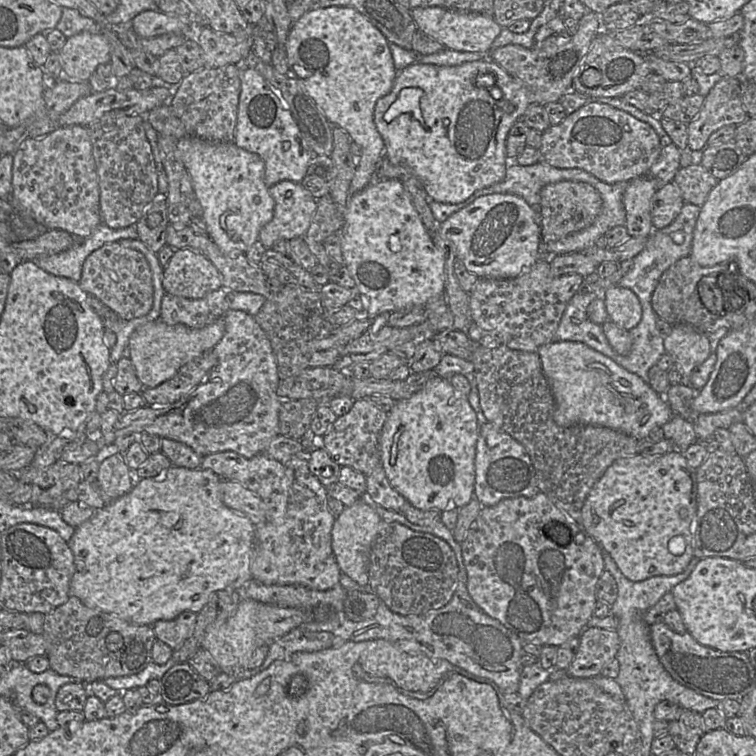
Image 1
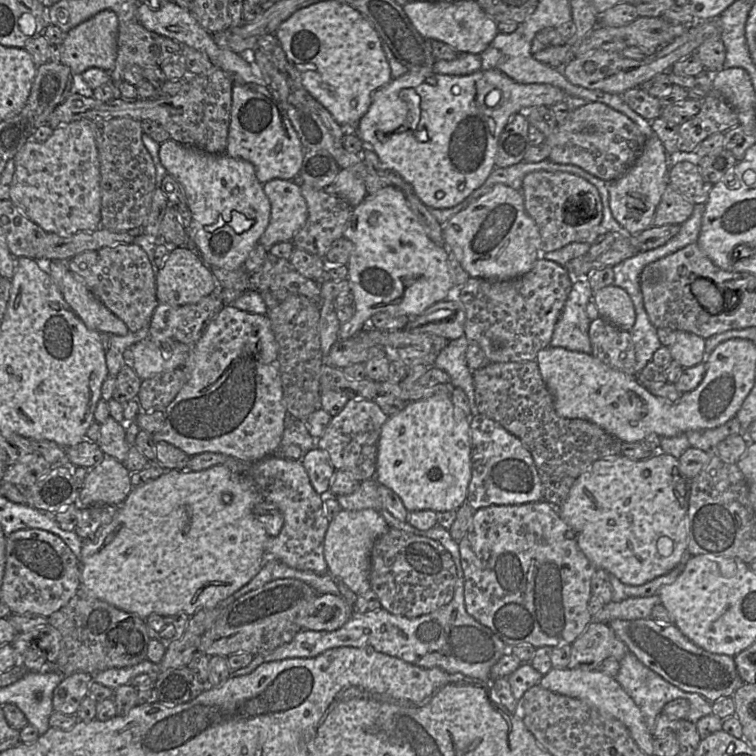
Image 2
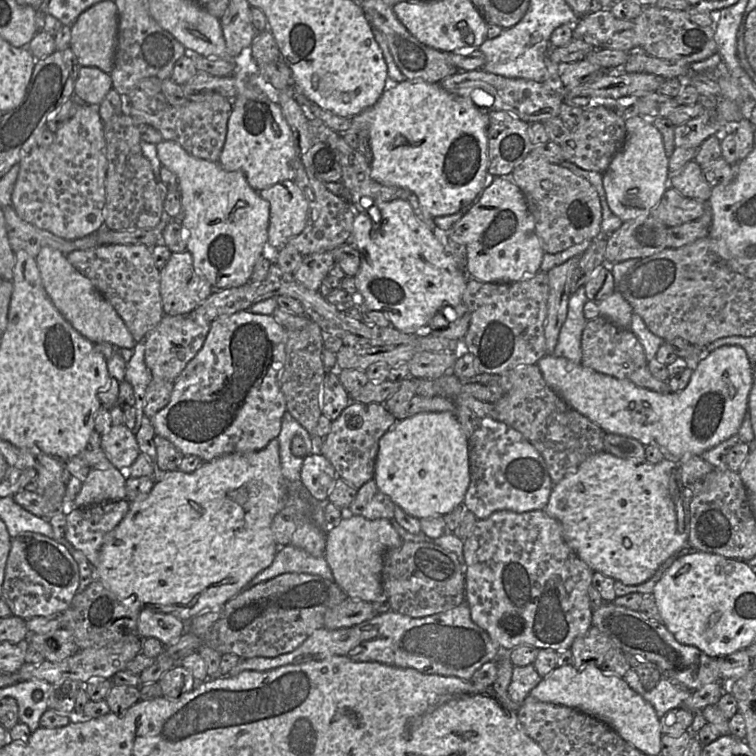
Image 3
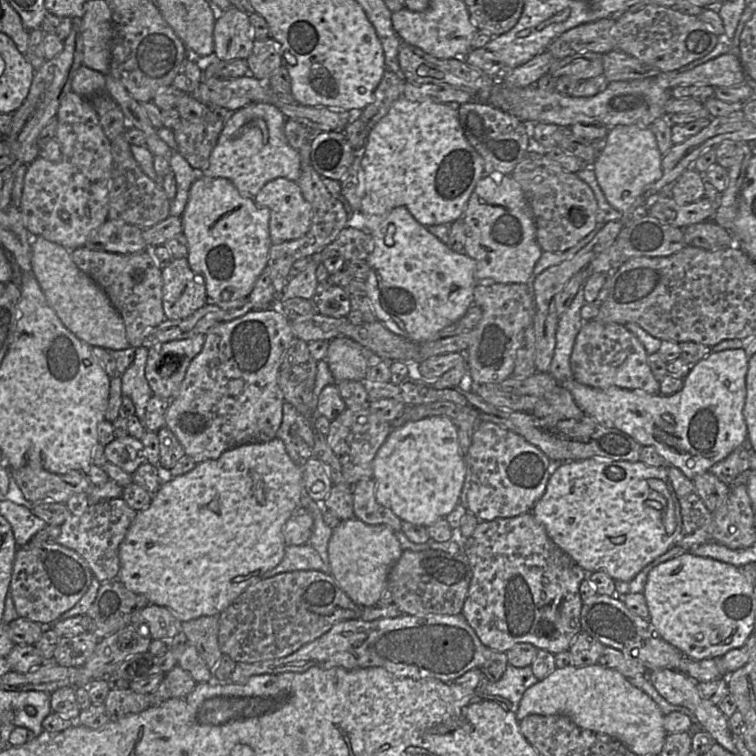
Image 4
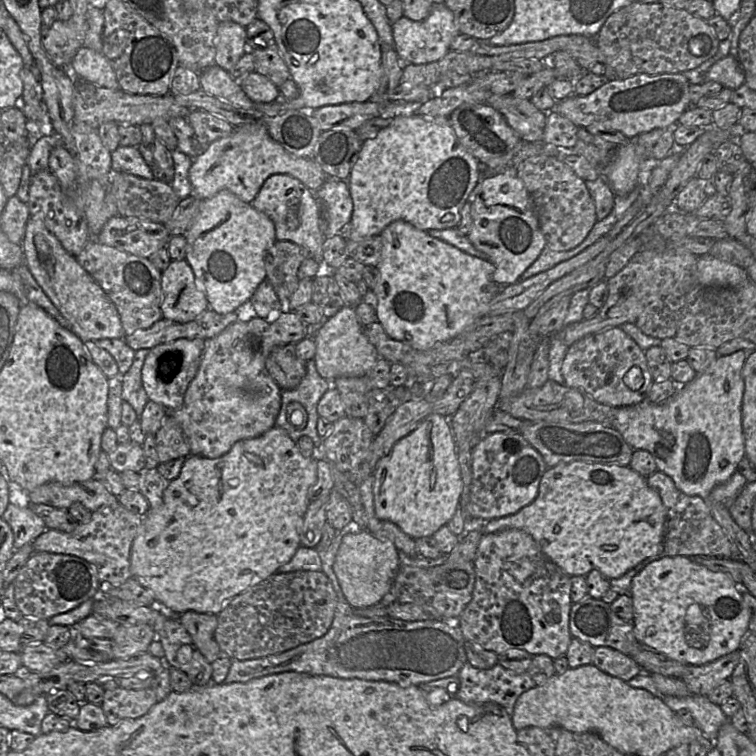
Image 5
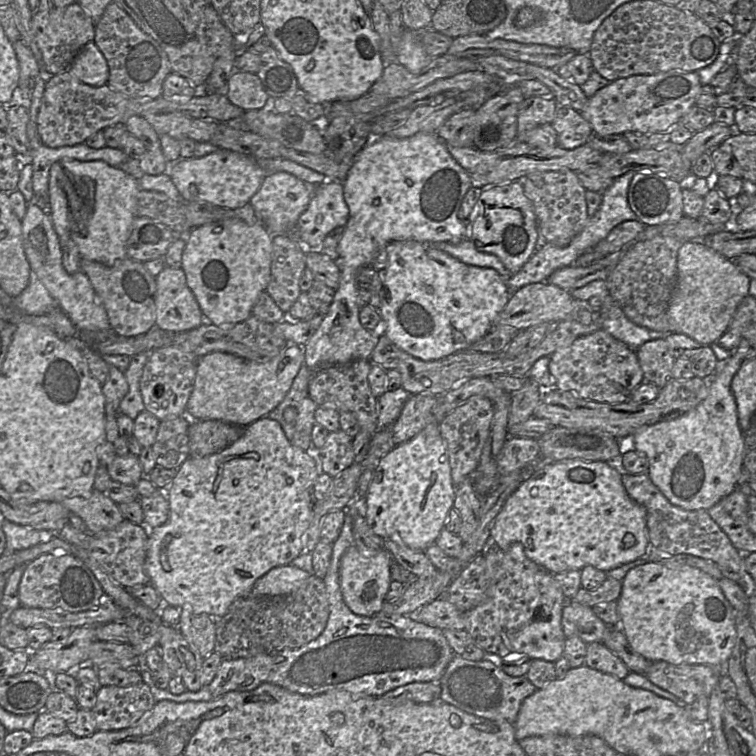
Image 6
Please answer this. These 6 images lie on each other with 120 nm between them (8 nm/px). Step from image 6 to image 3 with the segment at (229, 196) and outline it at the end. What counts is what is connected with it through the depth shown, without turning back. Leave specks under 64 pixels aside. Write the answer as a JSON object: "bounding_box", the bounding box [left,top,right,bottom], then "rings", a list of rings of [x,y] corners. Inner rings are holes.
{"bounding_box":[218,82,296,192],"rings":[[[249,82],[233,102],[226,140],[218,160],[226,171],[242,171],[257,192],[283,180],[294,180],[296,150],[290,126],[279,103],[272,102],[265,91]]]}

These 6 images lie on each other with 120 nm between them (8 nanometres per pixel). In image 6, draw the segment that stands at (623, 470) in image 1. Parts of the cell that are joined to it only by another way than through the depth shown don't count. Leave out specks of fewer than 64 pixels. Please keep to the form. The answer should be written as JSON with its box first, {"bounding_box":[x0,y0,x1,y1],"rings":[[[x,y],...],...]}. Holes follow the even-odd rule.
{"bounding_box":[490,460,650,574],"rings":[[[562,460],[553,463],[540,465],[534,473],[524,480],[518,488],[507,498],[501,511],[494,520],[491,529],[490,545],[502,550],[507,550],[513,543],[519,542],[524,547],[525,555],[536,564],[542,566],[552,574],[567,572],[570,570],[582,570],[586,566],[608,572],[626,563],[635,561],[646,555],[650,548],[648,529],[646,525],[646,509],[632,500],[627,494],[622,483],[622,472],[614,466],[604,461],[585,461],[585,460]]]}

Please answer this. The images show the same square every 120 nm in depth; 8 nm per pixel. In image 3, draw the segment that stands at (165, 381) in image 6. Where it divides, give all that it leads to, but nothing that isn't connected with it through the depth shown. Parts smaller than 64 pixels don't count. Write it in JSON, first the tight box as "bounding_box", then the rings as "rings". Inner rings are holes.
{"bounding_box":[142,313,211,382],"rings":[[[165,313],[159,324],[142,340],[145,343],[145,363],[153,377],[175,382],[188,362],[202,348],[210,326],[211,323],[197,323],[189,313],[178,315]]]}

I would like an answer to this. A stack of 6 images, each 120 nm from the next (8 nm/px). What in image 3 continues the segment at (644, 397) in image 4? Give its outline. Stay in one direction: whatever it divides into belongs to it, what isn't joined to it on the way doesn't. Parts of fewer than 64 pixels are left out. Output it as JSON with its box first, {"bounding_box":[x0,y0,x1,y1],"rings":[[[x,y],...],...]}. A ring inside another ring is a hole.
{"bounding_box":[538,345,752,463],"rings":[[[724,345],[716,350],[712,351],[704,358],[702,358],[696,367],[693,369],[693,373],[691,375],[690,381],[686,388],[679,392],[670,392],[667,394],[657,393],[646,388],[639,387],[632,383],[627,379],[617,379],[615,377],[605,375],[599,373],[591,368],[583,366],[581,363],[576,364],[564,357],[555,357],[552,355],[545,355],[538,361],[538,366],[541,370],[543,378],[545,379],[546,383],[555,391],[557,392],[564,401],[573,409],[587,417],[589,420],[594,422],[598,425],[601,429],[603,429],[606,433],[618,434],[622,436],[627,436],[630,438],[634,438],[638,440],[644,446],[647,445],[656,445],[662,449],[665,454],[665,457],[670,457],[679,463],[681,460],[685,459],[689,456],[700,456],[704,451],[715,447],[716,445],[720,444],[721,442],[729,439],[733,435],[737,434],[740,426],[746,416],[748,411],[748,397],[752,387],[752,367],[750,365],[748,356],[746,351],[737,345]]]}

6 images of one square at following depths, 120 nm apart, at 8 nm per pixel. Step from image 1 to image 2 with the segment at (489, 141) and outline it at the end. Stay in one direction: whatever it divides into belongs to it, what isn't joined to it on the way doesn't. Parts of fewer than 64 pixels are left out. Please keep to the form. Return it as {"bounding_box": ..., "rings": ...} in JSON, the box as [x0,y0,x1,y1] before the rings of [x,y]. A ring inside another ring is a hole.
{"bounding_box":[354,69,567,208],"rings":[[[479,69],[472,74],[459,76],[407,71],[398,78],[392,78],[374,93],[371,105],[359,120],[354,134],[378,155],[386,168],[398,173],[411,185],[413,192],[427,208],[451,208],[479,188],[495,168],[498,138],[511,117],[532,107],[551,107],[563,102],[566,97],[567,94],[558,87],[521,84],[497,69]],[[493,89],[500,91],[500,100],[488,107],[485,99]]]}

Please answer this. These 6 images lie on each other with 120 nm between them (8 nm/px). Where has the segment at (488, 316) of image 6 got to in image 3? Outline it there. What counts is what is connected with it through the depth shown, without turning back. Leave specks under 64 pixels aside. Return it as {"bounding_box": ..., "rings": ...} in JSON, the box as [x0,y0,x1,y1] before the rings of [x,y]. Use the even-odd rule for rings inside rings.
{"bounding_box":[348,199,468,332],"rings":[[[395,199],[388,202],[383,202],[378,205],[378,211],[373,212],[373,210],[368,210],[367,212],[356,213],[353,222],[353,231],[351,240],[348,243],[353,243],[354,246],[360,252],[360,268],[357,274],[354,276],[355,284],[357,287],[357,292],[363,297],[363,302],[368,310],[375,310],[382,312],[385,317],[391,322],[392,327],[402,331],[402,332],[416,332],[418,329],[428,329],[428,330],[440,330],[441,326],[431,327],[431,320],[435,317],[446,318],[449,325],[454,318],[456,311],[451,310],[463,302],[463,295],[467,286],[468,275],[465,269],[459,265],[456,260],[447,251],[444,243],[444,238],[442,238],[438,231],[432,231],[425,223],[420,221],[414,213],[413,208],[410,203],[403,199]]]}

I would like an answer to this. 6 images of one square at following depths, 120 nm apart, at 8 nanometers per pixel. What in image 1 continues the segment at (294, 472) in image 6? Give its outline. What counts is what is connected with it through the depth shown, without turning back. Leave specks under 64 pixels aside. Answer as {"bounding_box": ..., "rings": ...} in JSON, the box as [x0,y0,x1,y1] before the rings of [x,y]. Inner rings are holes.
{"bounding_box":[67,465,255,625],"rings":[[[171,465],[171,467],[169,467],[162,475],[158,475],[156,477],[143,478],[143,479],[135,479],[135,484],[133,485],[132,489],[128,493],[124,494],[123,496],[113,501],[109,501],[107,505],[104,506],[103,508],[95,510],[91,518],[89,518],[88,520],[83,522],[80,526],[75,528],[73,536],[71,537],[70,541],[67,542],[74,555],[74,564],[75,564],[75,572],[70,581],[70,588],[69,588],[70,596],[77,597],[87,607],[100,609],[104,612],[114,614],[134,624],[153,625],[158,620],[173,620],[177,616],[179,616],[182,612],[187,610],[198,614],[201,611],[201,609],[208,603],[211,595],[217,591],[221,591],[225,589],[231,589],[237,591],[243,590],[245,586],[251,580],[253,580],[250,566],[251,566],[251,558],[252,558],[254,544],[255,544],[255,525],[251,522],[251,520],[248,517],[233,511],[223,503],[220,497],[221,481],[222,479],[210,469],[202,469],[201,467],[197,469],[188,469],[185,467],[178,467],[174,465]]]}

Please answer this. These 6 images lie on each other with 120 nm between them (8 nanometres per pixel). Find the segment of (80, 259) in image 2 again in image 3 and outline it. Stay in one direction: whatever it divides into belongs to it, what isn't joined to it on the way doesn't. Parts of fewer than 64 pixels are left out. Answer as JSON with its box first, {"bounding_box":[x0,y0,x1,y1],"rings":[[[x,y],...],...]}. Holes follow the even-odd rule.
{"bounding_box":[67,244,164,342],"rings":[[[102,244],[67,254],[68,261],[90,279],[98,291],[109,301],[125,322],[136,342],[145,339],[164,316],[160,293],[160,269],[155,265],[152,249],[144,244]]]}

